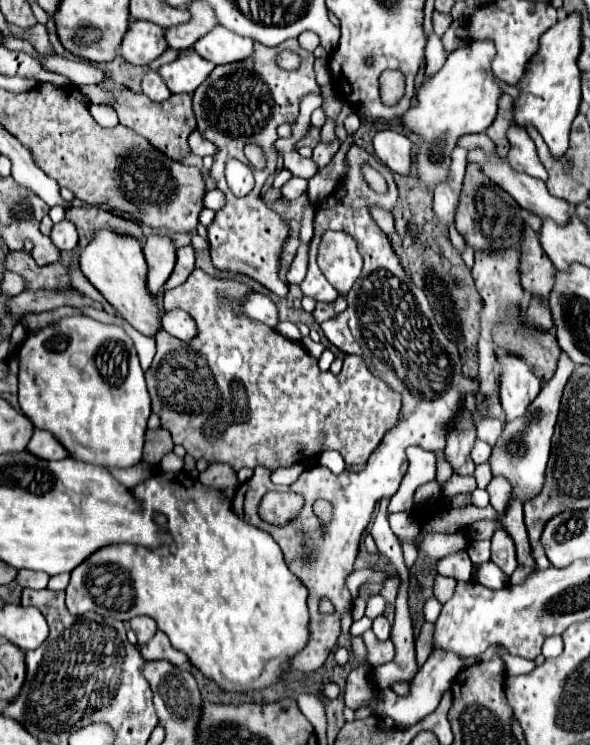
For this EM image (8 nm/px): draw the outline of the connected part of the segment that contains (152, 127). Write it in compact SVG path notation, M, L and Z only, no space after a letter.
M119 90L111 94L117 98L113 108L117 110L119 122L123 126L129 126L141 136L145 136L151 144L155 144L155 148L159 148L173 160L183 160L191 152L187 146L187 138L195 130L195 116L191 112L191 94L171 94L167 102L153 102L145 94L135 94L131 90Z

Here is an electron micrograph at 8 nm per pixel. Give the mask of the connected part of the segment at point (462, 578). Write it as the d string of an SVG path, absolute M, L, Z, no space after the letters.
M457 552L455 556L447 556L435 564L437 574L455 578L457 582L469 582L473 578L473 564L467 552Z

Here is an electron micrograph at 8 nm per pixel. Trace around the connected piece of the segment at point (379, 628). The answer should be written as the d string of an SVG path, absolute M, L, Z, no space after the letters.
M379 616L379 618L373 620L373 632L375 632L375 636L377 636L379 640L387 640L387 638L389 638L389 634L391 634L391 624L387 622L385 616Z

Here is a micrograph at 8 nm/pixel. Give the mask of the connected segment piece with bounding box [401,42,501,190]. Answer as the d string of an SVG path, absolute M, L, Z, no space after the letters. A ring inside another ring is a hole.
M471 42L463 48L457 48L449 54L447 62L437 74L421 80L417 88L417 106L411 106L403 114L403 126L421 138L421 160L417 146L415 166L419 182L425 190L449 180L451 152L459 146L457 142L461 136L479 134L491 126L497 114L497 100L501 94L499 86L491 78L493 56L495 48L491 42ZM435 148L439 152L439 158L435 158Z

